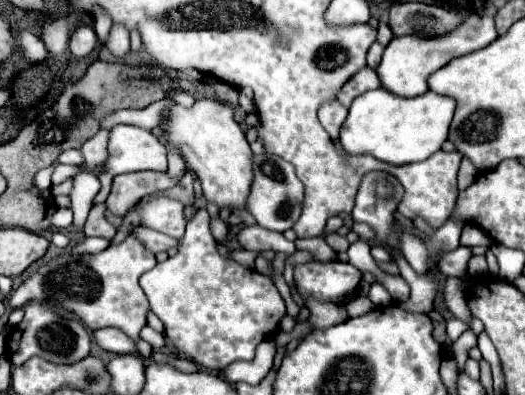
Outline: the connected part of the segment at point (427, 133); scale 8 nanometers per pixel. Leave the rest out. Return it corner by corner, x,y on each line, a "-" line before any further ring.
383,88
369,90
353,100
349,116
341,126
339,140
347,154
371,154
387,164
411,164
421,162
435,154
447,140
449,124
453,118
455,100
425,92
415,98
401,98

